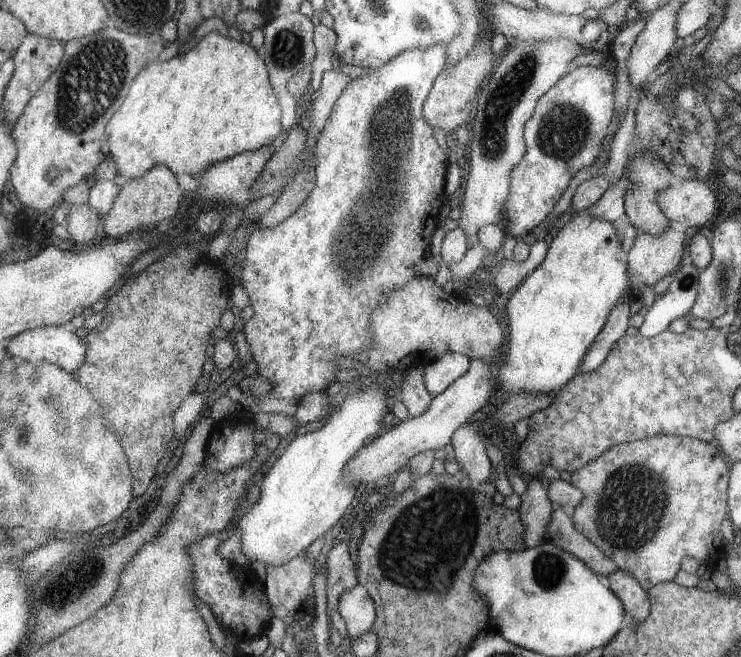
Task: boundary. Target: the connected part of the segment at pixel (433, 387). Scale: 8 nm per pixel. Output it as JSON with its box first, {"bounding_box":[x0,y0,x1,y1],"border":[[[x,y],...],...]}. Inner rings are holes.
{"bounding_box":[423,353,470,396],"border":[[[445,353],[423,366],[423,384],[431,396],[442,393],[467,372],[470,359],[459,353]]]}

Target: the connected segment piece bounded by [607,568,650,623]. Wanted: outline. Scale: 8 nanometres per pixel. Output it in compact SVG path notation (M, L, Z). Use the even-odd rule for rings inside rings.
M619 568L607 578L610 589L617 595L623 610L628 614L628 620L643 622L650 612L649 594L639 586L632 575Z

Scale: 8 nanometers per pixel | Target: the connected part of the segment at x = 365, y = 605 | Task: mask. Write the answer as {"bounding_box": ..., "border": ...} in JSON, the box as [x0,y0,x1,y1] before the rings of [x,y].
{"bounding_box":[336,583,375,641],"border":[[[359,583],[341,592],[336,608],[346,624],[349,641],[367,632],[375,618],[371,597]]]}

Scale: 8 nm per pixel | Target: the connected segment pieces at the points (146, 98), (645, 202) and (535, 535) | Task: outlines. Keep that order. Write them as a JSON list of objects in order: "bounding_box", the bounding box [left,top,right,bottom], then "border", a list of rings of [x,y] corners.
[{"bounding_box":[104,32,281,181],"border":[[[208,32],[171,59],[147,64],[129,84],[127,98],[106,122],[104,129],[116,172],[127,181],[141,178],[155,164],[167,164],[173,174],[185,172],[196,177],[216,162],[243,151],[274,145],[273,140],[281,134],[279,118],[277,97],[269,84],[266,66],[255,50],[245,42]]]},{"bounding_box":[623,148,672,237],"border":[[[639,148],[639,150],[635,150],[633,156],[627,158],[623,176],[630,180],[630,186],[624,195],[624,213],[629,218],[631,225],[636,228],[637,233],[647,233],[657,237],[665,233],[666,229],[672,225],[662,213],[657,200],[658,194],[669,187],[670,175],[667,164],[655,156],[651,150]]]},{"bounding_box":[518,477,553,547],"border":[[[533,477],[526,484],[526,491],[519,496],[518,513],[524,526],[523,540],[527,547],[534,547],[544,542],[544,532],[553,510],[546,488]]]}]

